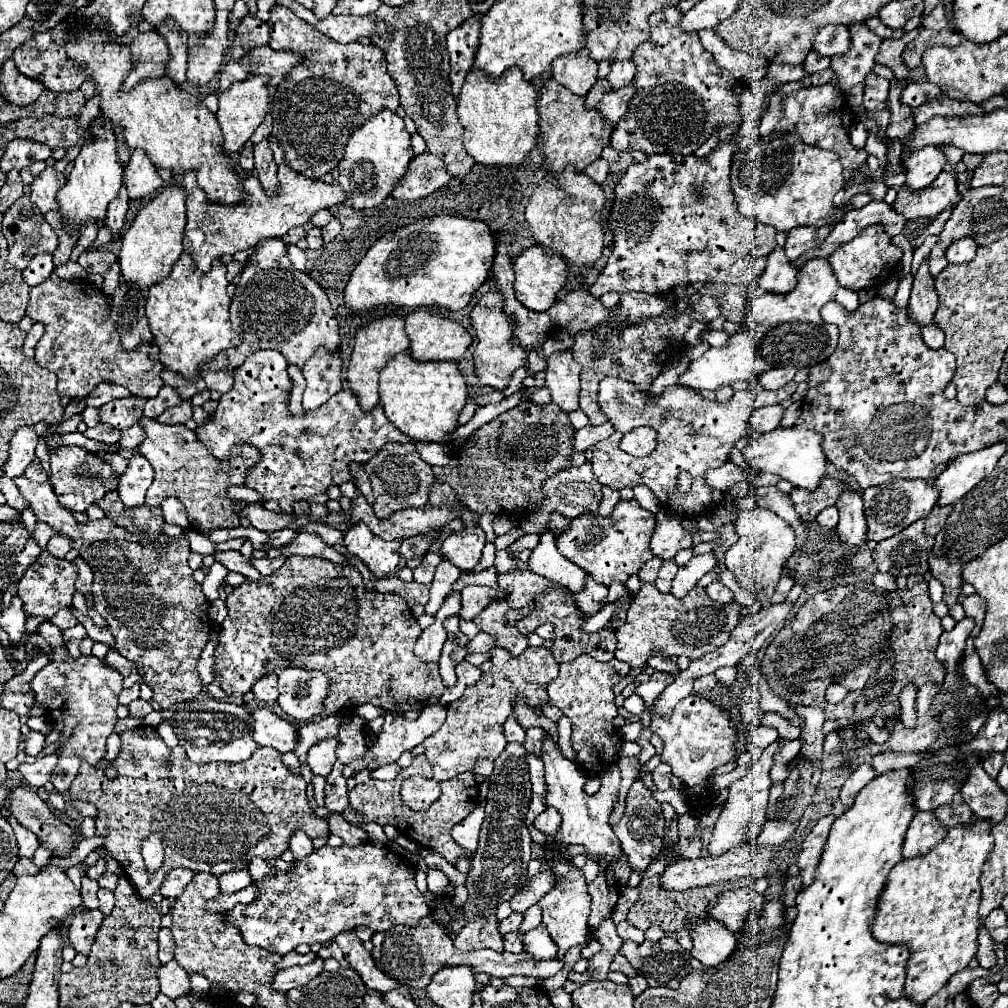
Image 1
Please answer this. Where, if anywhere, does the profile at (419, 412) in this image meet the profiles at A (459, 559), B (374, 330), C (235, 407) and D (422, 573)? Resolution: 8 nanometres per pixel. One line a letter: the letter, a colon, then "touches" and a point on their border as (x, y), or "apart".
A: apart
B: touches (382, 369)
C: touches (395, 425)
D: apart

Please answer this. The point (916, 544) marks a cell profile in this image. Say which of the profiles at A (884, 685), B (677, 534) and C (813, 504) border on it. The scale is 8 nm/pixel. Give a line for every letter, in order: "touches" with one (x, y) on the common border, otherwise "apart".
A: touches (915, 573)
B: apart
C: apart

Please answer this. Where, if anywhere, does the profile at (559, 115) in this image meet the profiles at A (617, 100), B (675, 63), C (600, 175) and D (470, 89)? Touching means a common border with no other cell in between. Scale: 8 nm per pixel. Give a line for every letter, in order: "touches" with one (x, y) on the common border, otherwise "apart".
A: touches (604, 115)
B: touches (611, 134)
C: touches (591, 162)
D: touches (538, 114)

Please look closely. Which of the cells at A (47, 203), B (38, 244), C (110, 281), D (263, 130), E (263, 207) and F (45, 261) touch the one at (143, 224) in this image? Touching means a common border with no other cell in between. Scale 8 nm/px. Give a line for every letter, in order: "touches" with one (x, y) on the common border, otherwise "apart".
A: apart
B: apart
C: touches (120, 270)
D: apart
E: touches (186, 215)
F: apart

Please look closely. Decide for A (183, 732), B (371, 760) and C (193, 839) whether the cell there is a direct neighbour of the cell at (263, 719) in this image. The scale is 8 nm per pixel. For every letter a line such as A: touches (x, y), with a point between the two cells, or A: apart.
A: touches (253, 729)
B: apart
C: touches (272, 748)

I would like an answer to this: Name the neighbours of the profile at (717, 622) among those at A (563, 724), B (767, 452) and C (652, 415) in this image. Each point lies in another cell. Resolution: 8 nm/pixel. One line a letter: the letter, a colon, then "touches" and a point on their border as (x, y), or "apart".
A: apart
B: apart
C: apart

